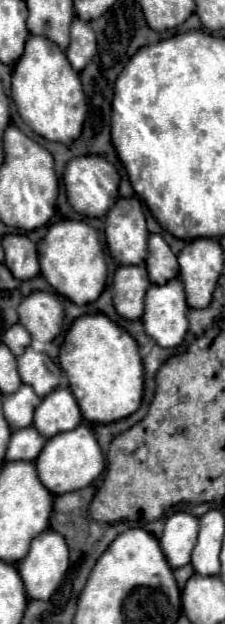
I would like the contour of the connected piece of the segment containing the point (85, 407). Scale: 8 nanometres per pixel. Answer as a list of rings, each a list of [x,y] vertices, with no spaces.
[[[84,314],[74,320],[60,348],[60,368],[68,376],[84,420],[110,424],[134,414],[144,396],[144,368],[136,340],[106,314]]]

